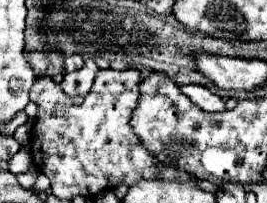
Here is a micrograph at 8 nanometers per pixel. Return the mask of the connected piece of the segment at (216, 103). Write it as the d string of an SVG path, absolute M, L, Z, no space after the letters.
M197 83L181 85L181 91L185 97L189 97L193 105L197 105L203 111L223 111L225 109L225 101L203 85L197 85Z

